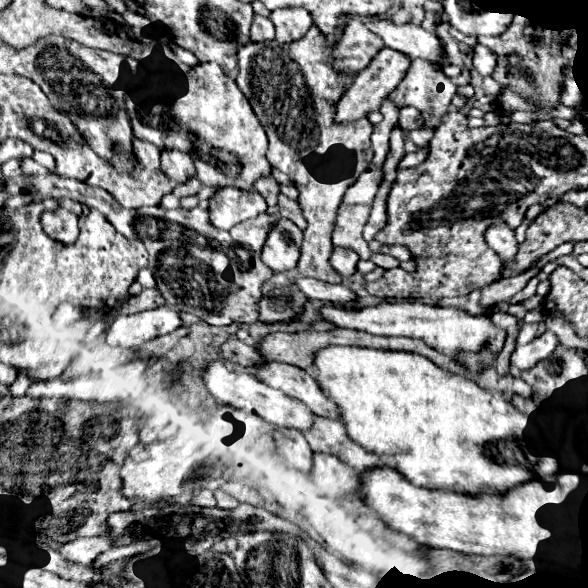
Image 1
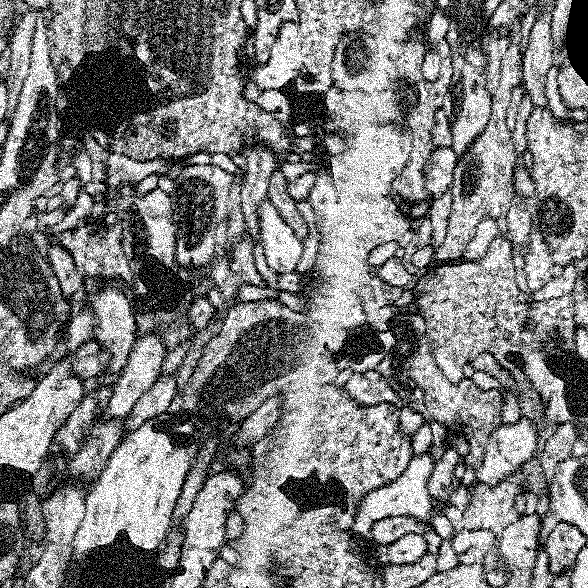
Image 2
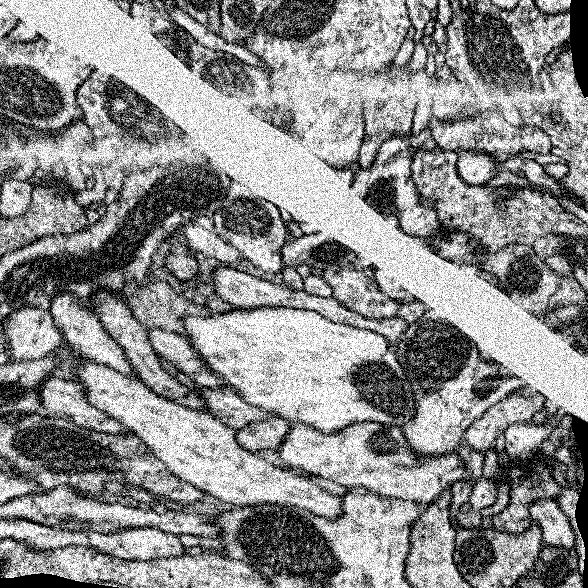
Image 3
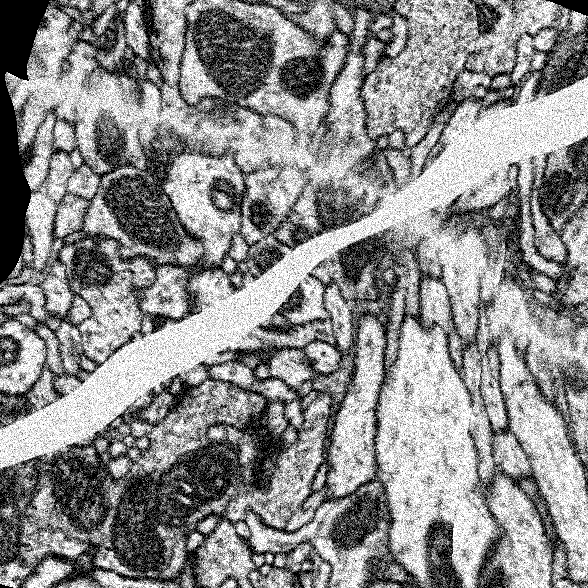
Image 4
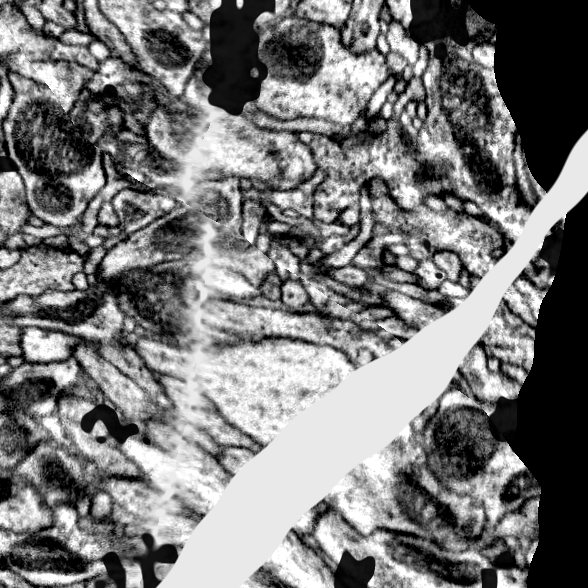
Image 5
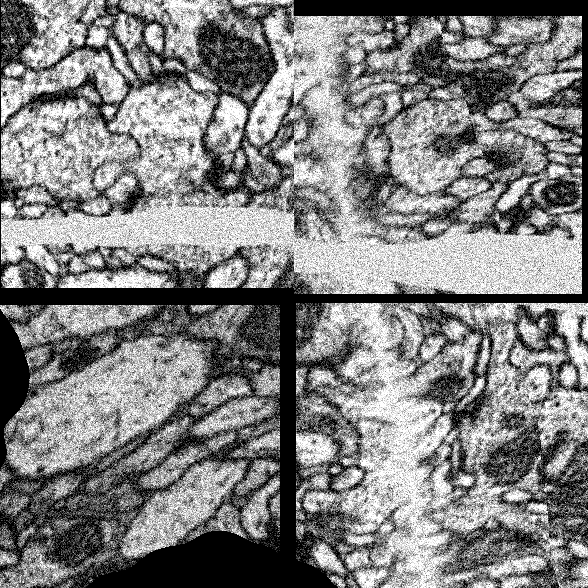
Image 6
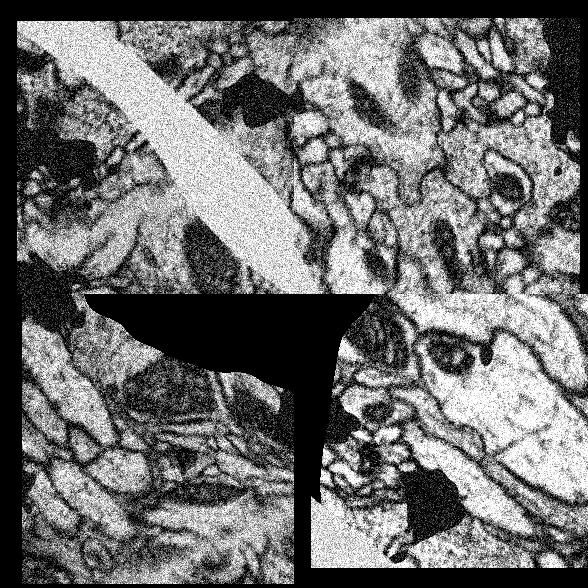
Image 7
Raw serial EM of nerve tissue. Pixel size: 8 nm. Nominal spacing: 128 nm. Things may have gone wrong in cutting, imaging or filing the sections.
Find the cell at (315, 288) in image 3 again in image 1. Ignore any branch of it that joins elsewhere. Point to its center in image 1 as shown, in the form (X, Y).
(344, 262)

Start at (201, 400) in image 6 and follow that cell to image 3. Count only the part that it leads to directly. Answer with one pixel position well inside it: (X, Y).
(175, 349)

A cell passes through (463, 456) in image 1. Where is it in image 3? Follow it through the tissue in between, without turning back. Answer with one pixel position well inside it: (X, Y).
(323, 371)

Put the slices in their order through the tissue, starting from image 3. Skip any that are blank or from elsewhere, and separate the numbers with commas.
3, 5, 4, 1, 7, 2, 6

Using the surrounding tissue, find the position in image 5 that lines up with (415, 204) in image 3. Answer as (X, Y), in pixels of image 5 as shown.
(355, 242)

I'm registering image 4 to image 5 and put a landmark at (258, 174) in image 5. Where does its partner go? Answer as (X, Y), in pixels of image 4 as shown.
(219, 279)

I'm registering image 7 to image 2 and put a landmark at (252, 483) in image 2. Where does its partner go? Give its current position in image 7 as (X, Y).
(484, 518)

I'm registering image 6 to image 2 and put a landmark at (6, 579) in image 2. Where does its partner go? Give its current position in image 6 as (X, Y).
(44, 528)

